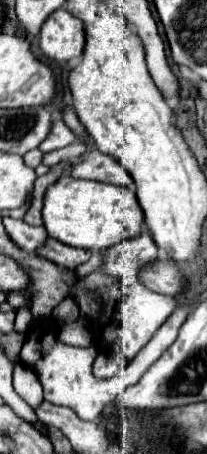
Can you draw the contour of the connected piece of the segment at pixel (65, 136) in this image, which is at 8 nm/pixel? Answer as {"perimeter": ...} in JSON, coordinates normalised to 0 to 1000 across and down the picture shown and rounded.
{"perimeter":[[[271,260],[251,269],[251,286],[222,300],[213,317],[193,317],[184,326],[193,326],[193,335],[251,335],[271,326],[309,326],[309,322],[348,317],[357,308],[367,308],[367,300],[348,295],[348,286],[300,269],[300,260]]]}

